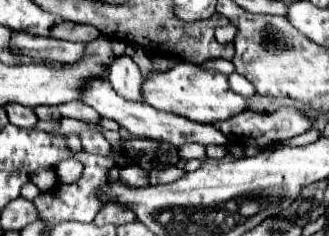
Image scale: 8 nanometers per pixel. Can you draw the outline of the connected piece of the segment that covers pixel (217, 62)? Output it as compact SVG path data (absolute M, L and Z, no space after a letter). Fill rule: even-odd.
M219 58L219 59L209 59L208 61L201 63L199 65L201 69L214 69L218 70L219 72L230 75L231 73L235 72L235 67L231 61Z

